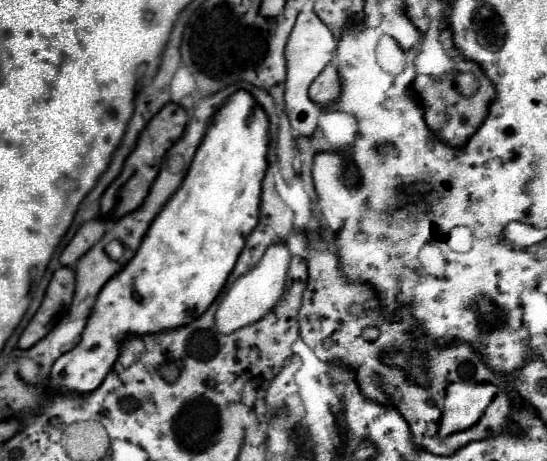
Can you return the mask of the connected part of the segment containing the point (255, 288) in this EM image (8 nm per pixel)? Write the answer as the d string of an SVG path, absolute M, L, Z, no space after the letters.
M276 242L266 250L264 258L258 262L256 268L252 268L248 274L240 276L232 284L232 288L226 292L216 312L216 326L222 334L230 334L242 326L258 322L264 314L268 314L276 306L280 296L284 294L284 282L286 282L290 258L292 258L292 252L288 248L288 242Z

